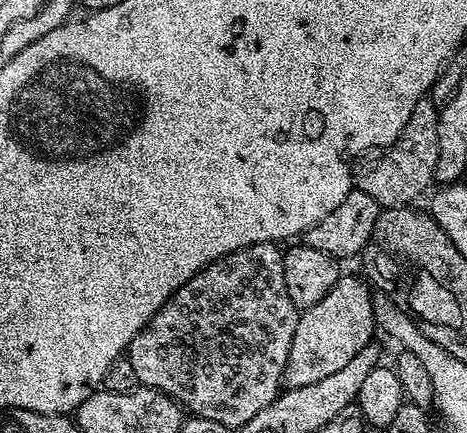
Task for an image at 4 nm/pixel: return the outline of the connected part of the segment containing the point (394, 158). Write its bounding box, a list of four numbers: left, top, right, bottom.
[354,99,439,207]

